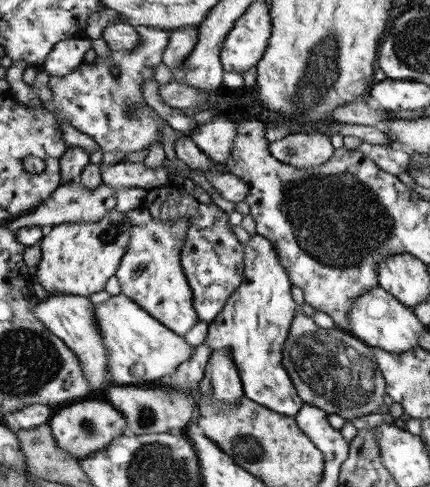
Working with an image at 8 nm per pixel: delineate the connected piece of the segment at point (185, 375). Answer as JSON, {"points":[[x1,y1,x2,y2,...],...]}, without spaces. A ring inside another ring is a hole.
{"points":[[209,344,198,345,189,361,179,366,172,375,164,376,156,383,163,388,171,387,173,390,196,394,212,353]]}

